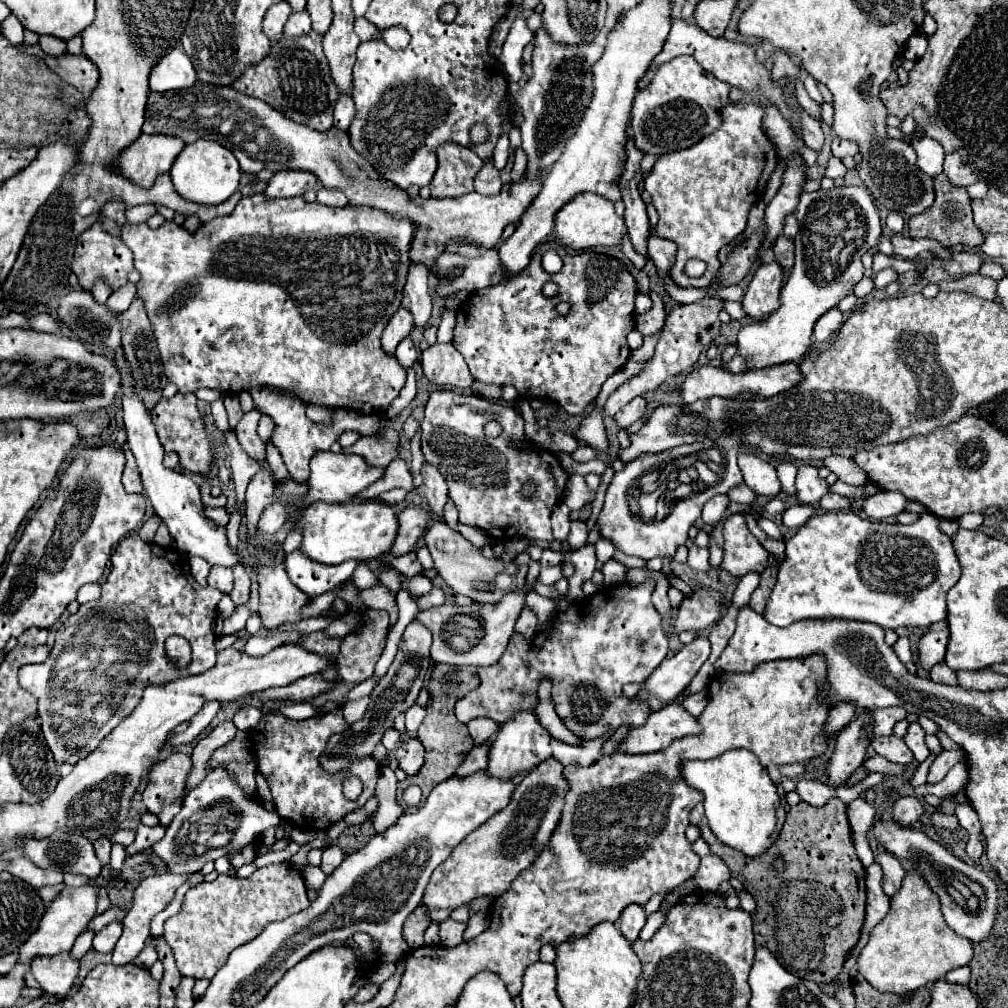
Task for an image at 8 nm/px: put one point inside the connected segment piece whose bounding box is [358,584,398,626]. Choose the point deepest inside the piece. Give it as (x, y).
(378, 596)

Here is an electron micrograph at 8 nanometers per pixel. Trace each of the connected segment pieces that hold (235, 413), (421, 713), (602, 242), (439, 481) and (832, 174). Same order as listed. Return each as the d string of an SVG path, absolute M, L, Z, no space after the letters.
M226 394L224 396L224 406L226 406L226 412L228 412L230 426L236 426L240 422L240 404L238 404L236 394Z
M414 704L414 706L406 712L406 730L408 730L410 736L416 734L416 730L418 730L418 726L422 724L424 716L426 716L426 706L422 706L422 704Z
M578 194L578 198L566 202L566 206L562 206L562 210L558 210L556 214L556 236L564 246L572 250L620 244L624 232L624 218L614 212L612 202L606 202L606 198L598 198L598 194Z
M428 464L422 466L422 476L424 476L424 496L430 504L430 510L436 514L436 518L442 518L444 506L448 502L446 480L440 476L440 472L434 466Z
M832 156L828 164L826 164L825 177L834 179L837 177L843 177L847 173L847 168L843 164L841 159Z

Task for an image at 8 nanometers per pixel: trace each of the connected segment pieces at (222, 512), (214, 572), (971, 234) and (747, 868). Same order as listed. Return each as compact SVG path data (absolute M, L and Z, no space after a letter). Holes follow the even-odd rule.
M204 506L204 514L212 520L212 522L218 522L220 526L226 526L228 520L230 520L230 512L226 508L210 508L210 506Z
M212 566L210 574L208 574L208 584L224 594L228 594L232 590L232 570L224 568L224 566Z
M938 174L934 178L934 188L936 188L934 204L928 210L924 210L920 216L912 216L908 222L910 238L932 238L946 248L952 248L960 242L966 246L982 246L984 236L972 222L972 208L970 208L968 192L964 188L954 188L944 174Z
M830 798L824 806L810 806L808 802L800 802L792 806L786 814L786 822L782 834L774 842L770 854L760 854L758 858L746 858L746 854L738 854L738 850L730 850L730 846L722 846L714 832L700 824L702 838L710 844L710 850L718 854L732 876L738 878L744 888L758 902L758 910L752 914L754 920L754 938L756 946L768 946L778 962L792 974L812 982L830 982L846 964L846 954L860 940L860 930L866 916L866 870L856 856L852 844L852 830L846 818L846 804L840 798ZM774 854L782 854L788 862L788 868L782 876L768 874L768 864L774 860Z

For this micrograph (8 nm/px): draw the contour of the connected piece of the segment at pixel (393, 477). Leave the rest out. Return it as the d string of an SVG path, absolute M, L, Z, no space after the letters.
M400 456L392 458L392 462L384 470L384 476L370 486L368 498L376 498L376 496L380 496L380 492L388 492L392 488L402 488L408 494L416 494L412 474L410 474L410 470L406 468L406 464L404 464L404 460Z

